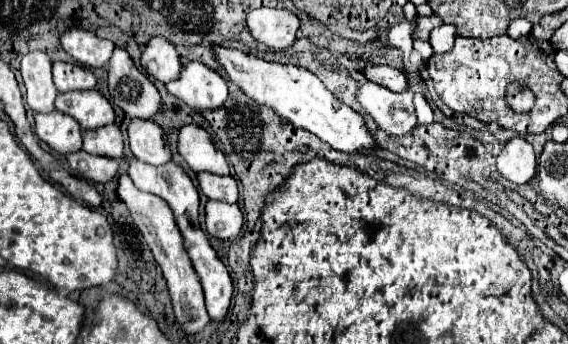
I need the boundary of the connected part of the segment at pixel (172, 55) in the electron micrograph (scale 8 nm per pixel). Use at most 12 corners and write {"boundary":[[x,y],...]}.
{"boundary":[[153,37],[141,53],[145,75],[169,83],[183,65],[167,39]]}

